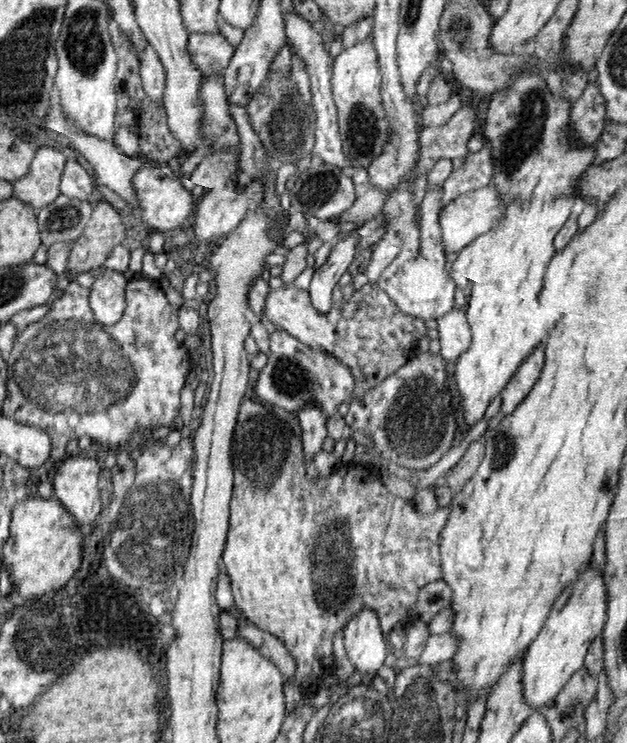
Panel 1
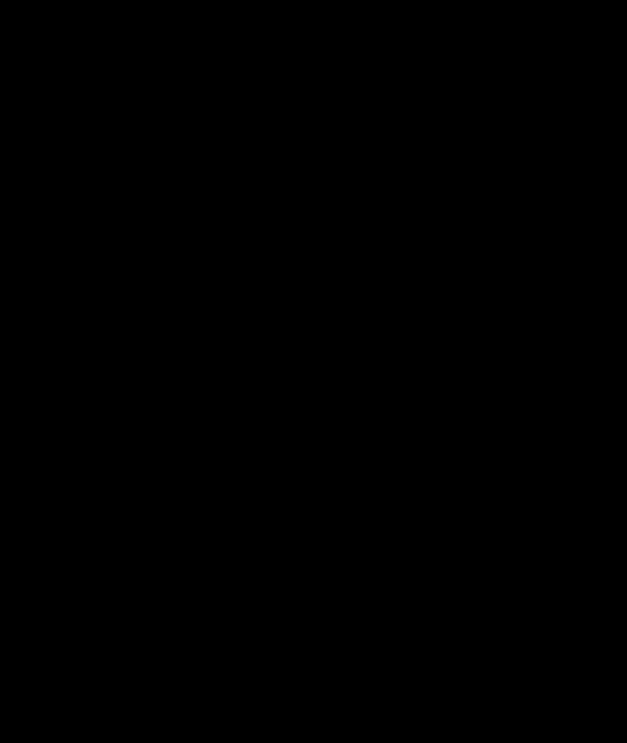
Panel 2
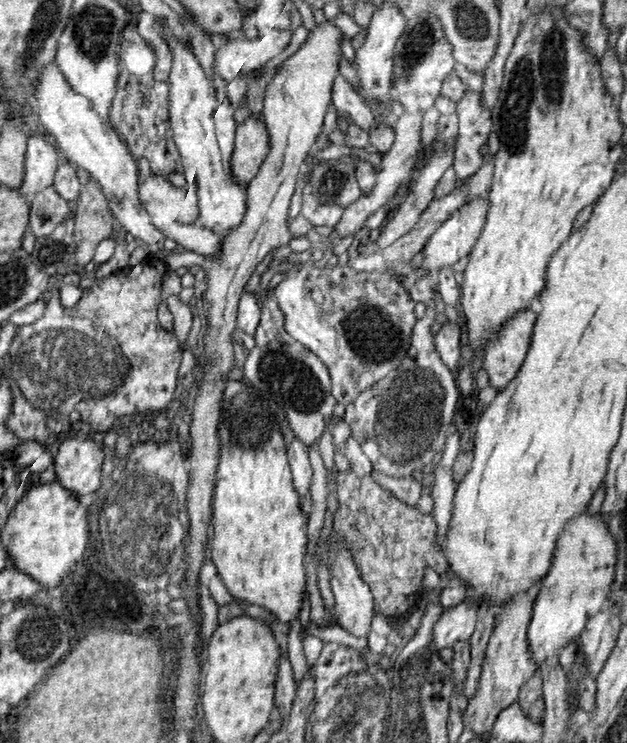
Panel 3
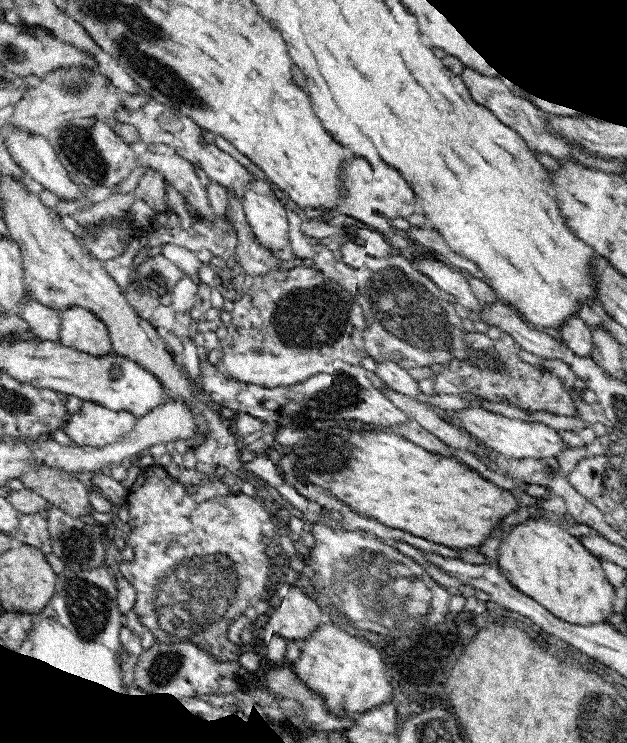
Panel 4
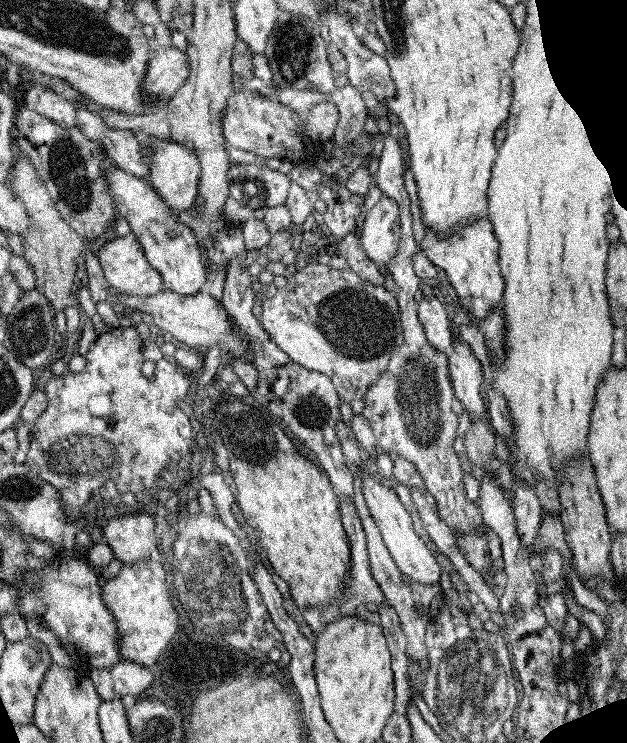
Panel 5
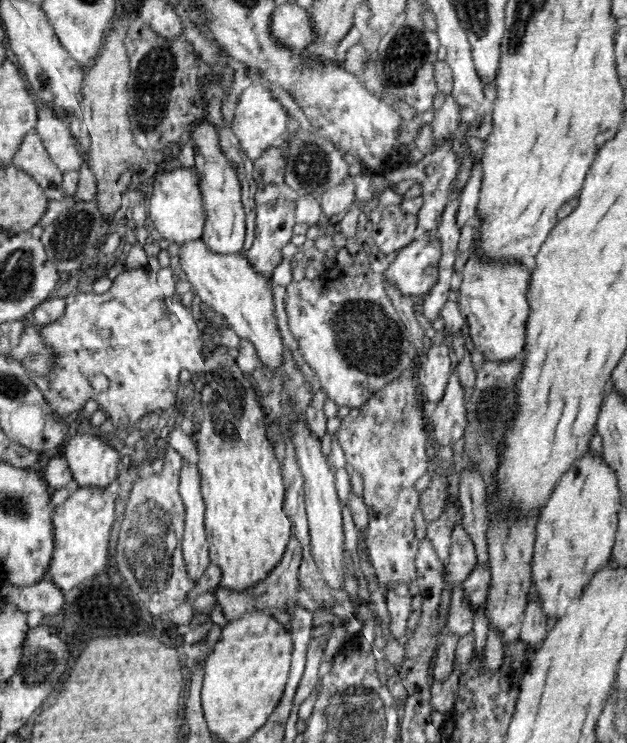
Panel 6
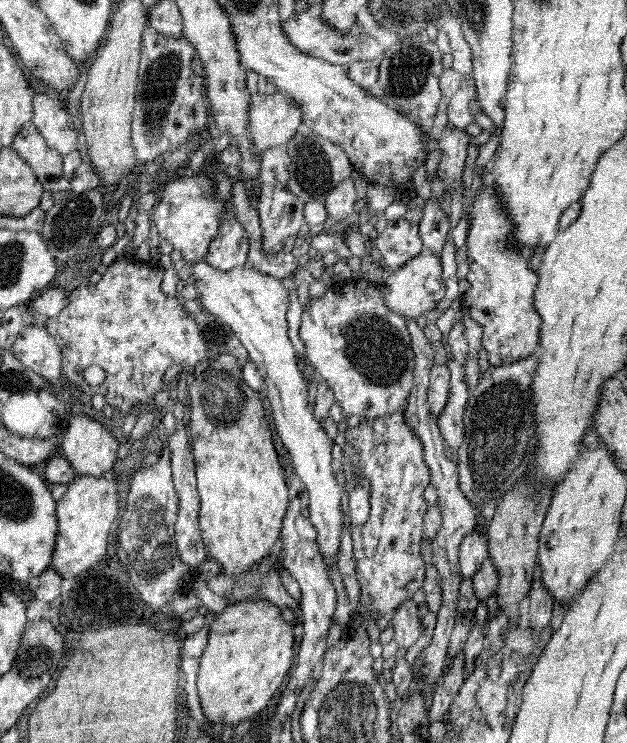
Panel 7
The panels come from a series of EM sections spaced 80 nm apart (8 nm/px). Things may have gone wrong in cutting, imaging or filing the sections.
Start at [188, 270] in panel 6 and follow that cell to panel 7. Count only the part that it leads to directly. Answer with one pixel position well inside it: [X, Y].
[255, 306]

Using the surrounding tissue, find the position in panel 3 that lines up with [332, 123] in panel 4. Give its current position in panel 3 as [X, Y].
[555, 265]

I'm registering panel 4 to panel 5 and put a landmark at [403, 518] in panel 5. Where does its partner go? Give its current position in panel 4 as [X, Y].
[480, 414]

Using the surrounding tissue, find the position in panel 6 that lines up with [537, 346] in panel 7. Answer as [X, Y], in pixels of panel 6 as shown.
[532, 338]

